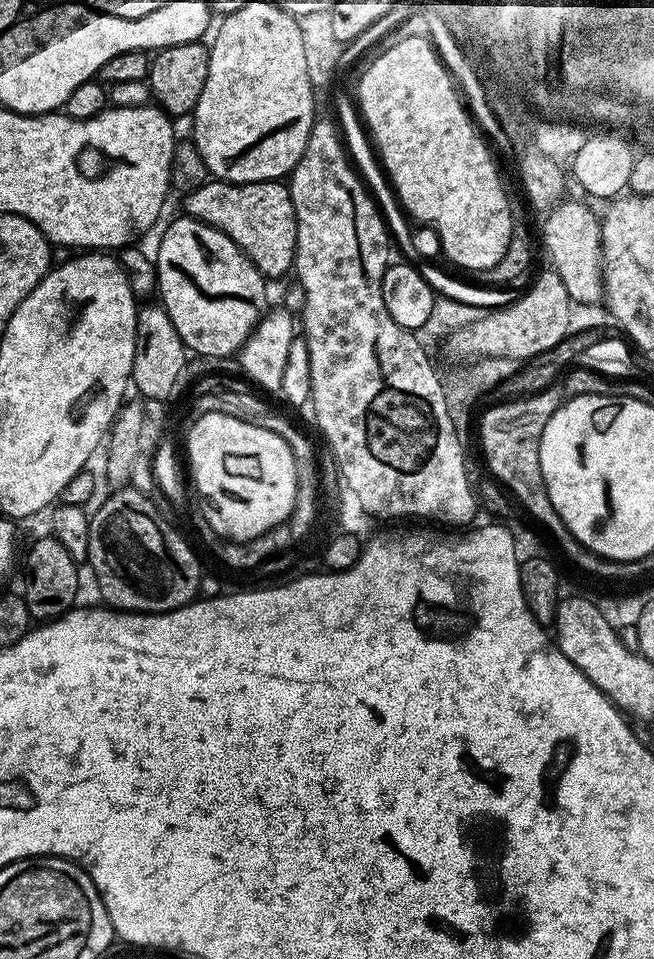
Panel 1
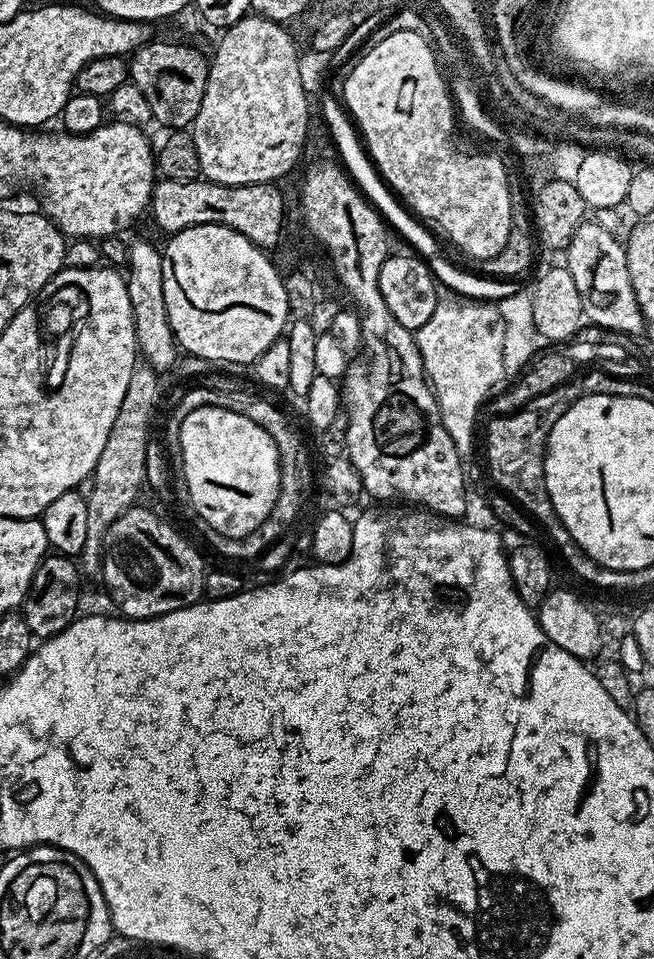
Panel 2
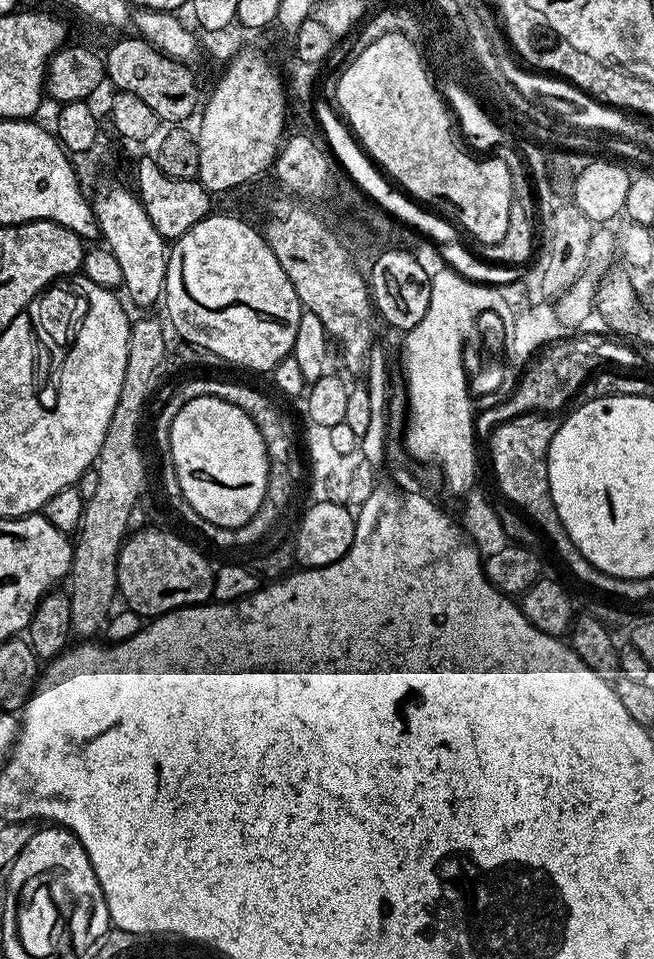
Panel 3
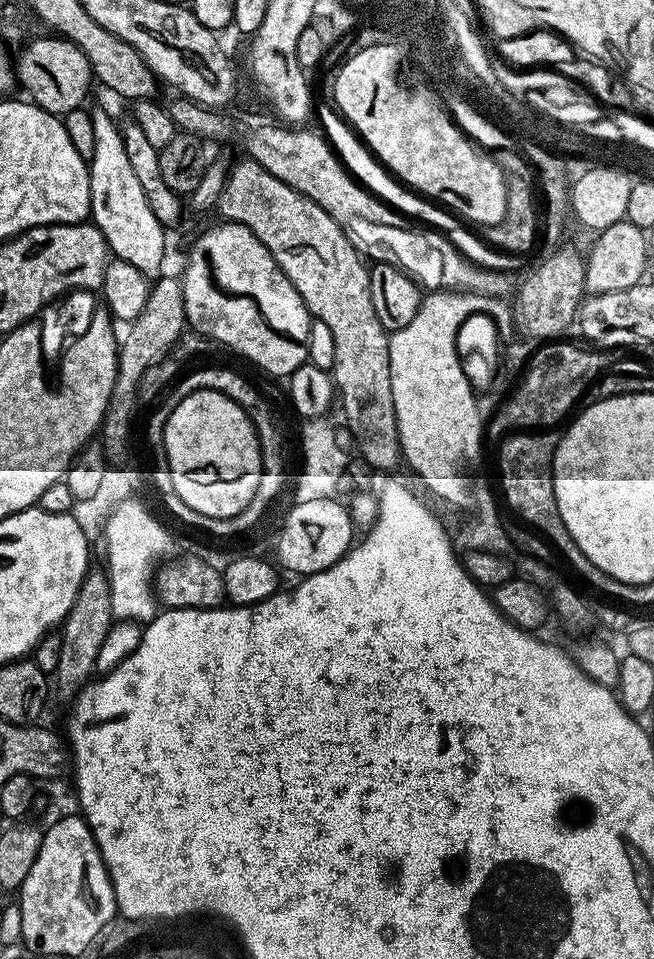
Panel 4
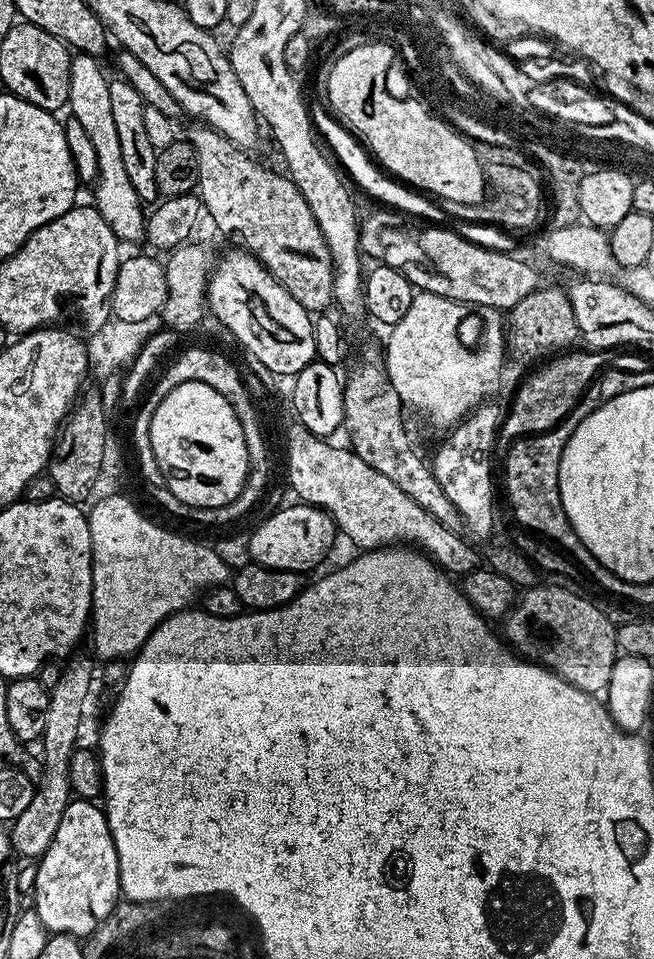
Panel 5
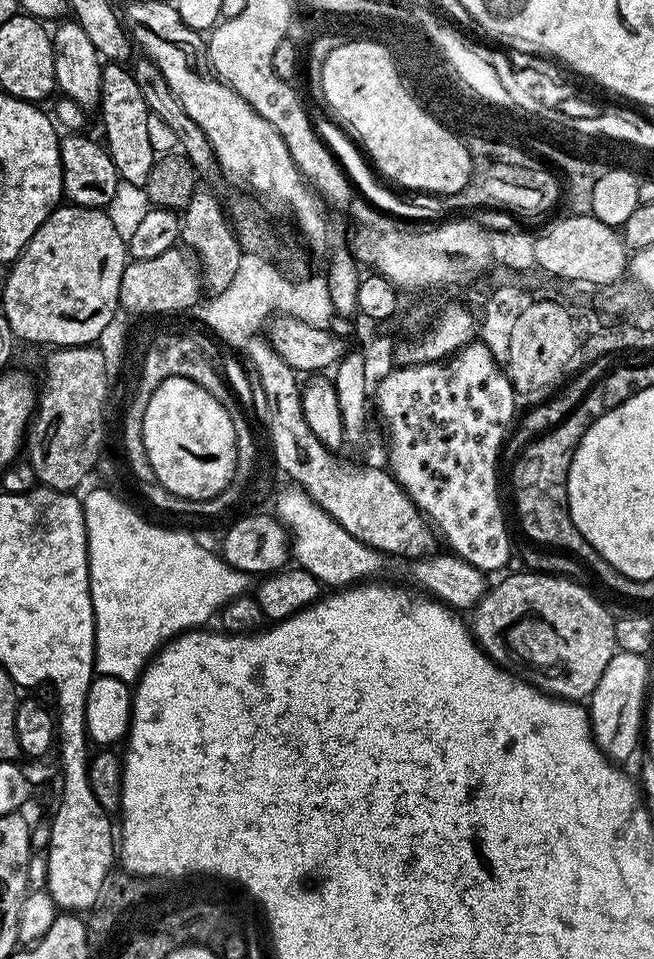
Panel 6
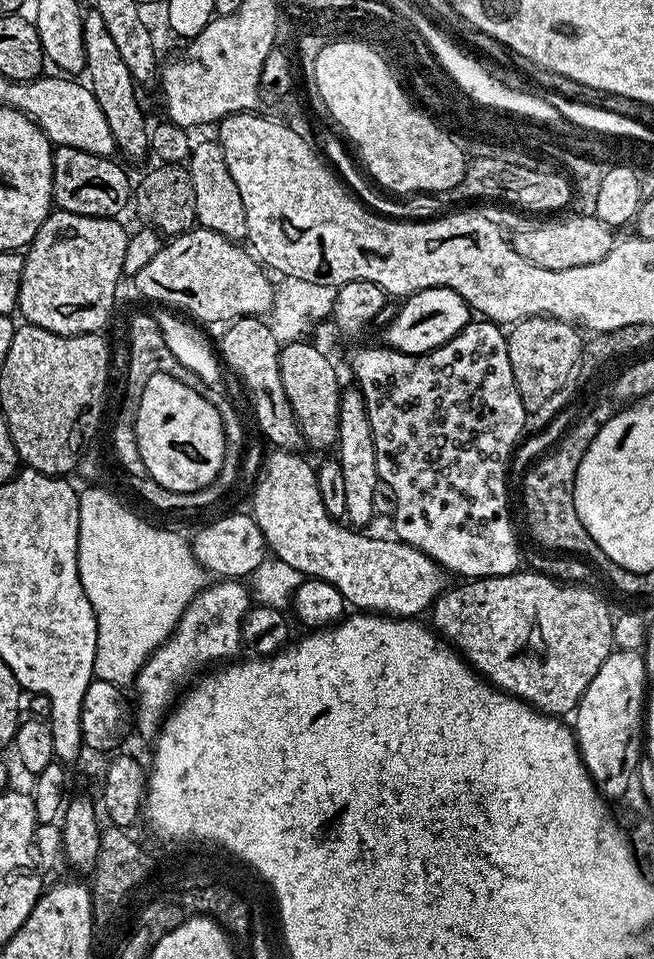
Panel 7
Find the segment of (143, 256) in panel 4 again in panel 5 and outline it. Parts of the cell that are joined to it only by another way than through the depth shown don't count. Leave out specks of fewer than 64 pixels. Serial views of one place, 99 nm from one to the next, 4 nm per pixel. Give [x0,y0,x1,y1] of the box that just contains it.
[66,55,146,241]

